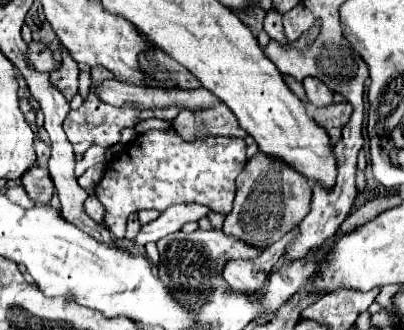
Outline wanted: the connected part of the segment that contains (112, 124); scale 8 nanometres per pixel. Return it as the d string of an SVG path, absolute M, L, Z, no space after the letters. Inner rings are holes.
M93 90L89 92L87 100L83 102L81 108L71 110L63 122L65 126L65 134L69 138L69 142L73 144L73 150L77 152L77 156L83 156L85 150L93 144L109 148L113 144L119 142L121 138L121 130L128 127L134 127L137 122L147 120L147 118L161 118L161 120L173 120L179 114L179 108L153 108L153 110L137 110L137 108L119 108L105 104Z

